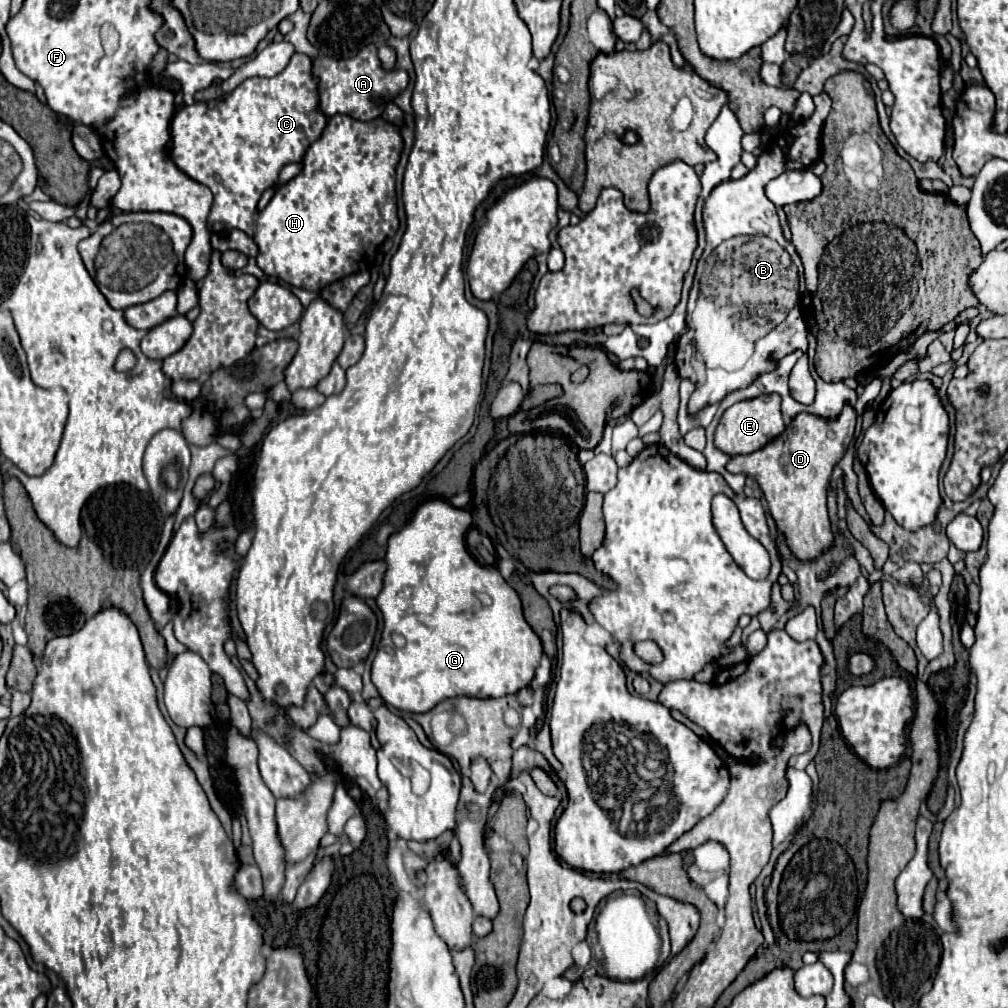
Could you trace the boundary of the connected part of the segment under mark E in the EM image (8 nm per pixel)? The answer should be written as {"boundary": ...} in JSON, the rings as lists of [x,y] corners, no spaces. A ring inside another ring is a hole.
{"boundary":[[[777,394],[759,396],[755,400],[737,402],[725,410],[715,432],[715,446],[729,456],[751,454],[757,452],[759,448],[765,448],[771,440],[775,440],[783,432],[785,432],[785,422],[781,414],[781,398]]]}

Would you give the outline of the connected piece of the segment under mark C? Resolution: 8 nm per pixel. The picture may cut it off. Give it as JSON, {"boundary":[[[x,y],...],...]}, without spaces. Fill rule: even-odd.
{"boundary":[[[293,54],[291,62],[283,72],[273,78],[247,78],[241,82],[229,96],[209,108],[205,102],[181,108],[171,124],[173,148],[171,156],[179,170],[183,170],[193,180],[209,186],[215,202],[209,214],[211,232],[243,230],[247,236],[253,236],[255,208],[261,194],[277,182],[281,168],[289,162],[301,162],[307,148],[319,138],[319,132],[327,126],[327,118],[317,108],[317,80],[311,74],[311,58],[307,54]]]}

